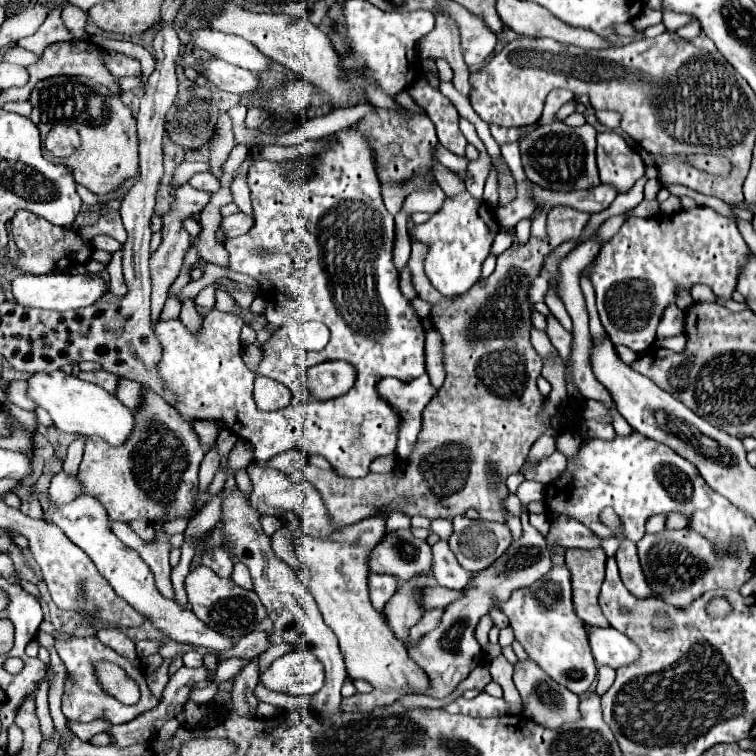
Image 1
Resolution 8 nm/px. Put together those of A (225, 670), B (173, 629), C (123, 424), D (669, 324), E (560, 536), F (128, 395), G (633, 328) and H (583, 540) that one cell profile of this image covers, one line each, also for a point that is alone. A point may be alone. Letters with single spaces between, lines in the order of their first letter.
A
B
C
D
E H
F
G

